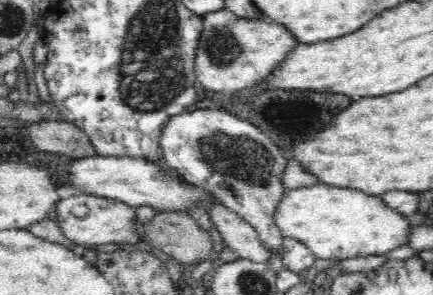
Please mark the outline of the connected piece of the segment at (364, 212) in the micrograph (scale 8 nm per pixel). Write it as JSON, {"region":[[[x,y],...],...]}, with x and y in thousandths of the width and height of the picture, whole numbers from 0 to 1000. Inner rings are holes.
{"region":[[[751,620],[672,644],[649,685],[637,732],[654,797],[693,810],[714,831],[730,875],[751,881],[894,868],[912,844],[945,837],[952,783],[963,769],[949,763],[942,729],[921,722],[889,685],[880,658]]]}

